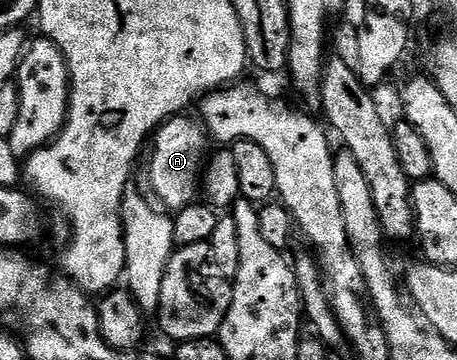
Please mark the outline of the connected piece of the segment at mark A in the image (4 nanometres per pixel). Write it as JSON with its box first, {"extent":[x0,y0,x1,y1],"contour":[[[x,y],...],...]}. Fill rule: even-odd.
{"extent":[150,117,208,213],"contour":[[[171,117],[158,128],[150,151],[150,187],[153,198],[167,212],[173,213],[195,202],[200,195],[200,180],[208,159],[208,136],[199,120]]]}

